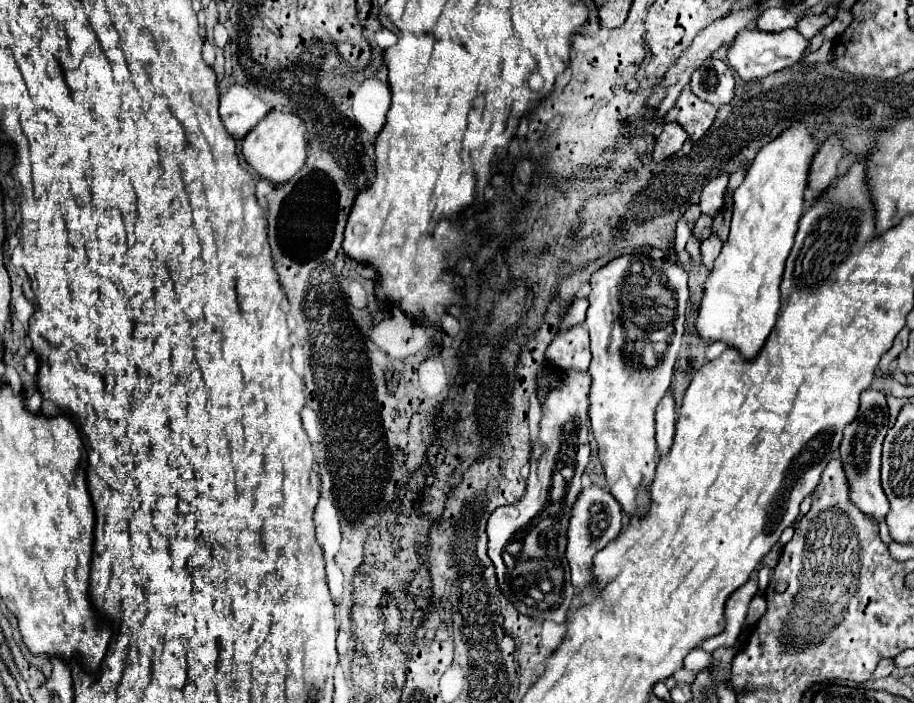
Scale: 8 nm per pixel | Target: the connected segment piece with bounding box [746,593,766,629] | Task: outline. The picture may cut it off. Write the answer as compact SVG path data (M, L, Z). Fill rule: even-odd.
M758 593L758 595L754 595L754 599L752 599L752 603L750 603L750 609L748 609L748 629L764 615L764 611L766 611L766 599L764 599L764 595L762 593Z

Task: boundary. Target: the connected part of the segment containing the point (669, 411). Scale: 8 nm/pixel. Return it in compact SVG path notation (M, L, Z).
M666 393L664 401L660 401L656 409L656 443L660 455L666 455L674 443L674 425L676 425L674 397Z

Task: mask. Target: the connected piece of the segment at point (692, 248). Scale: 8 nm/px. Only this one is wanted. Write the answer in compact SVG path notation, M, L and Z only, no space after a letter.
M692 235L685 247L686 251L690 254L690 256L694 259L694 261L699 265L702 264L700 245L701 245L701 242Z

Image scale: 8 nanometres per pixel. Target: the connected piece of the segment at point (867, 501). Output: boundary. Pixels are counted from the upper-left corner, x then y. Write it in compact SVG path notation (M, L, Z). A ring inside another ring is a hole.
M866 389L860 395L860 411L856 419L848 423L844 429L844 439L840 443L840 457L850 485L852 505L856 505L862 513L866 513L874 523L880 523L890 511L888 499L880 485L880 451L882 451L882 441L886 431L888 431L886 397L876 389Z

